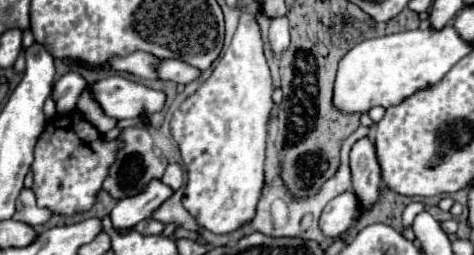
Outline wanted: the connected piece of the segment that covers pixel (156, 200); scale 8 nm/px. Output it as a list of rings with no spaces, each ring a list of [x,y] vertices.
[[[151,180],[137,196],[121,198],[111,212],[115,228],[133,228],[137,222],[149,218],[153,210],[159,208],[171,194],[173,190],[167,188],[161,180]]]

